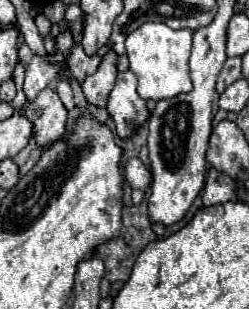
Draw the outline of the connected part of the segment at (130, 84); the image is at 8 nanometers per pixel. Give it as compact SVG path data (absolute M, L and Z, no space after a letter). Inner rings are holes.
M132 71L118 73L116 85L108 97L108 113L116 123L116 131L122 139L136 133L136 129L150 117L146 101L136 93L136 75Z

